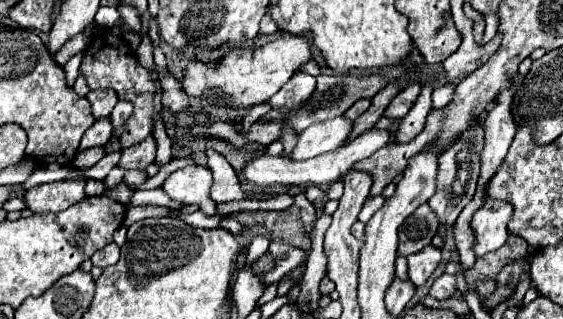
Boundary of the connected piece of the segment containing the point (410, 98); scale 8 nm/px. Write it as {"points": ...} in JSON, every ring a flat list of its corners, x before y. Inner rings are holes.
{"points":[[412,83,412,85,408,85,402,93,398,93,398,95,392,99,392,103,388,105,384,117,402,119,402,117,406,115,406,111,412,109,412,105,416,103,416,97,420,95,420,87,422,87,422,83,418,83,418,85]]}

